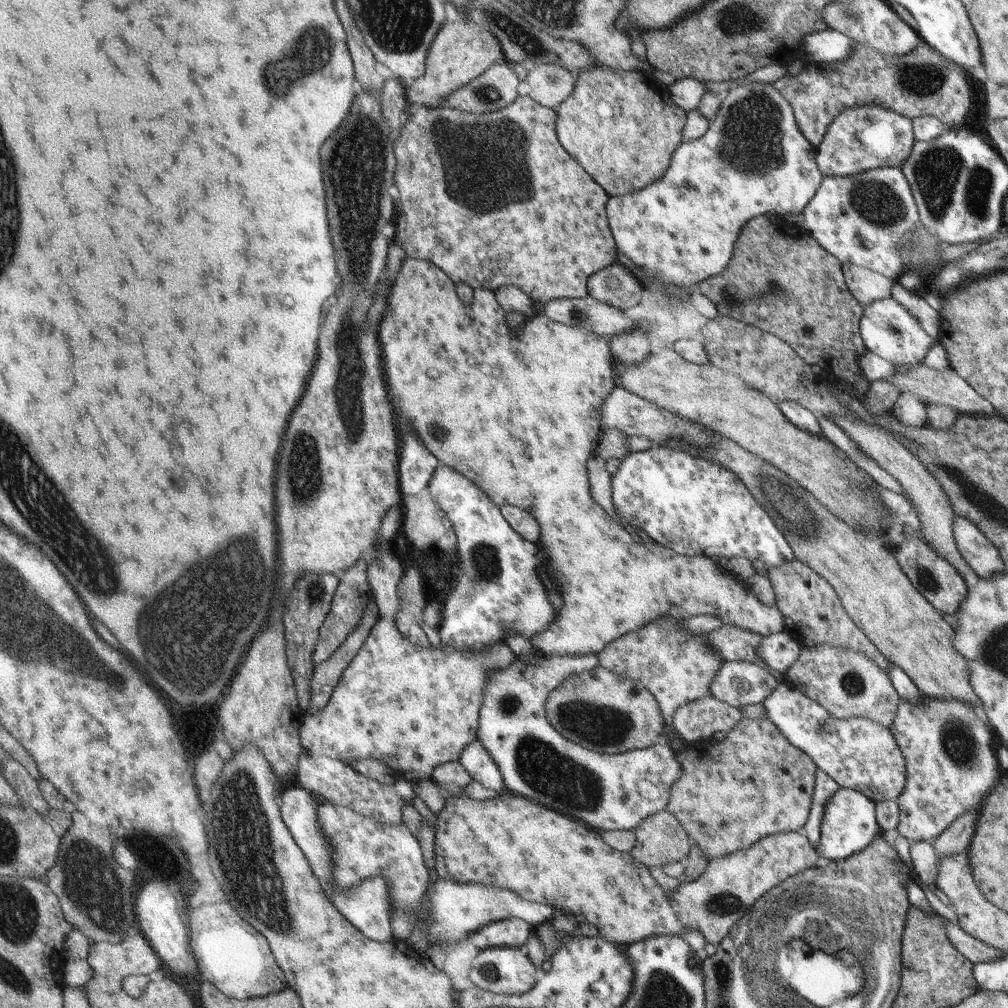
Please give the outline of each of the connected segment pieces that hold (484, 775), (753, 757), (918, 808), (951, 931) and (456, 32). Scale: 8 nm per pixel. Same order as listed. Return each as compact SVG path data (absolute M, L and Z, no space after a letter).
M475 739L465 748L459 761L471 776L486 788L506 791L502 770L480 739Z
M764 716L760 719L744 717L720 744L711 744L710 741L688 743L688 750L677 754L680 764L683 765L683 775L679 782L674 784L671 802L666 808L680 821L692 844L694 843L706 858L714 860L715 857L746 850L768 836L804 831L818 767L807 752L796 748L796 745Z
M923 695L923 702L916 707L901 700L895 722L890 728L907 761L906 790L895 800L900 811L896 829L910 844L918 841L933 842L956 819L966 815L970 808L978 808L986 794L998 787L1001 778L992 750L994 734L986 726L988 719L982 707L965 705L963 701L945 701Z
M942 918L942 920L944 920L944 926L947 928L948 936L951 936L952 944L955 944L959 952L967 956L968 960L971 960L974 964L1001 959L1007 955L1004 951L995 949L968 934L962 926L954 926L945 918Z
M463 19L458 22L446 22L431 44L430 54L427 56L426 72L412 84L406 86L405 95L411 110L415 107L439 107L460 87L465 87L473 79L479 78L495 63L501 63L504 54L499 40L487 29L474 30Z

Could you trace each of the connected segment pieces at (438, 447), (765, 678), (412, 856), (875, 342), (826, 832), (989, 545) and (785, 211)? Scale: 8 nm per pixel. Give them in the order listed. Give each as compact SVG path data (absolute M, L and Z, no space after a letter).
M411 257L405 259L396 280L394 280L394 286L390 288L391 293L387 298L385 313L378 325L380 340L384 340L384 370L388 372L388 390L392 395L393 407L397 408L397 418L401 428L416 429L417 435L431 449L432 454L441 465L456 470L456 472L468 478L470 482L472 481L479 490L482 490L490 498L496 507L500 508L504 505L520 506L524 510L534 512L534 516L540 520L542 530L540 530L538 546L544 561L548 561L548 566L554 567L555 572L552 576L560 574L564 578L562 584L560 584L562 587L558 590L563 598L563 607L555 623L551 624L550 631L544 631L530 640L533 648L538 653L550 657L598 654L608 643L626 635L627 632L635 631L643 624L664 617L668 614L670 604L676 604L678 610L684 616L712 615L721 618L726 625L741 626L763 637L786 630L788 627L785 624L786 618L784 618L778 605L775 604L774 607L763 605L746 586L738 584L730 574L722 572L712 558L702 555L681 555L674 549L664 548L660 544L638 544L632 534L628 534L616 520L612 520L610 514L606 514L590 498L586 464L588 464L588 458L592 456L592 452L596 450L598 434L600 434L600 428L602 428L601 408L603 402L611 394L612 389L616 388L615 364L608 345L608 338L598 337L584 332L580 328L560 324L544 314L537 314L536 317L532 317L532 320L525 319L528 322L524 322L522 334L512 338L510 328L506 326L506 313L498 304L496 295L492 291L484 290L484 288L477 289L474 291L473 301L463 303L459 300L454 288L456 288L456 284L452 281L452 278L446 276L444 271L431 261L412 259Z
M724 661L709 694L742 709L748 705L761 705L778 683L775 676L756 663Z
M321 802L319 808L319 821L331 846L335 851L334 869L335 879L333 884L342 891L348 891L356 887L364 879L382 877L387 881L392 896L397 899L419 899L425 896L425 890L429 888L428 870L424 865L420 843L412 836L410 830L404 825L386 825L384 822L361 815L354 809L335 805L328 802Z
M892 296L889 299L869 304L864 309L862 324L860 324L860 326L866 348L880 358L890 361L893 365L898 367L911 367L915 364L922 363L925 360L927 350L934 343L940 343L939 338L934 339L928 336L928 334L926 334L926 332L924 332L924 330L918 325L918 322L916 322L916 320L914 320L914 318L902 306L900 306Z
M838 787L838 790L829 798L826 812L821 818L820 840L815 846L821 856L822 863L841 862L871 845L880 836L879 824L877 823L876 802L864 793Z
M955 515L954 535L964 560L975 569L980 579L1005 572L1002 554L975 521Z
M773 83L766 84L742 84L732 88L725 101L722 102L716 116L711 120L710 127L704 136L696 140L680 143L679 148L672 156L672 163L666 175L656 183L649 184L639 191L622 196L611 196L607 202L607 216L610 218L611 231L614 233L619 250L628 255L633 263L640 269L643 277L651 280L651 286L660 285L664 287L685 287L690 289L696 287L708 277L719 275L730 264L734 258L735 244L738 243L742 228L760 215L767 215L776 219L782 219L786 215L800 215L807 208L823 182L824 174L818 165L818 149L803 135L799 128L795 109L774 88Z

